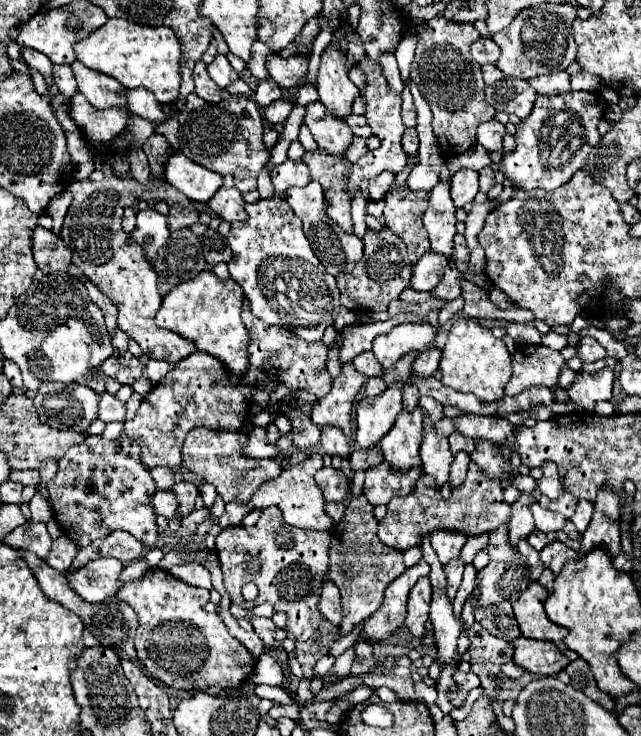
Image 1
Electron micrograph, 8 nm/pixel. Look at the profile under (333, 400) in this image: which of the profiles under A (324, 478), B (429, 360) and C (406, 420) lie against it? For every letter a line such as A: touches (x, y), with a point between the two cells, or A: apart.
A: apart
B: apart
C: apart

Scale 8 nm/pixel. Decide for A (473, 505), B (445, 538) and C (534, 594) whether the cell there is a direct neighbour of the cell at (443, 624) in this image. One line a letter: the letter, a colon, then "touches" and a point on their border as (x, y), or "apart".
A: touches (423, 538)
B: touches (434, 550)
C: apart

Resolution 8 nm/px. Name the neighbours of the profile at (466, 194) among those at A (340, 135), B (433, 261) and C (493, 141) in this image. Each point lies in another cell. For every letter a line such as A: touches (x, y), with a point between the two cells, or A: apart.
A: apart
B: apart
C: apart

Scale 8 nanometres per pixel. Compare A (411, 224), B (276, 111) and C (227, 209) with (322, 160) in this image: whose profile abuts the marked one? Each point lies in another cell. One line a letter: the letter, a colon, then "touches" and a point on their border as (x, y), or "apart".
A: apart
B: apart
C: apart

